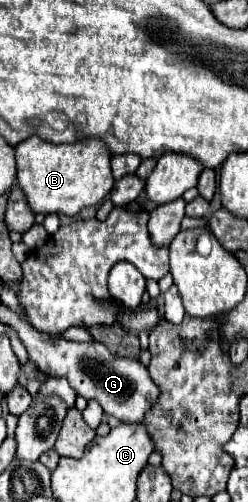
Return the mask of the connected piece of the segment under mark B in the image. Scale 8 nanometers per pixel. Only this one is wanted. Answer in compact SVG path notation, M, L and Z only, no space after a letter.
M32 135L16 145L18 185L26 193L34 213L64 213L74 217L80 209L98 205L112 189L114 177L110 167L112 153L102 139L82 139L54 145Z

